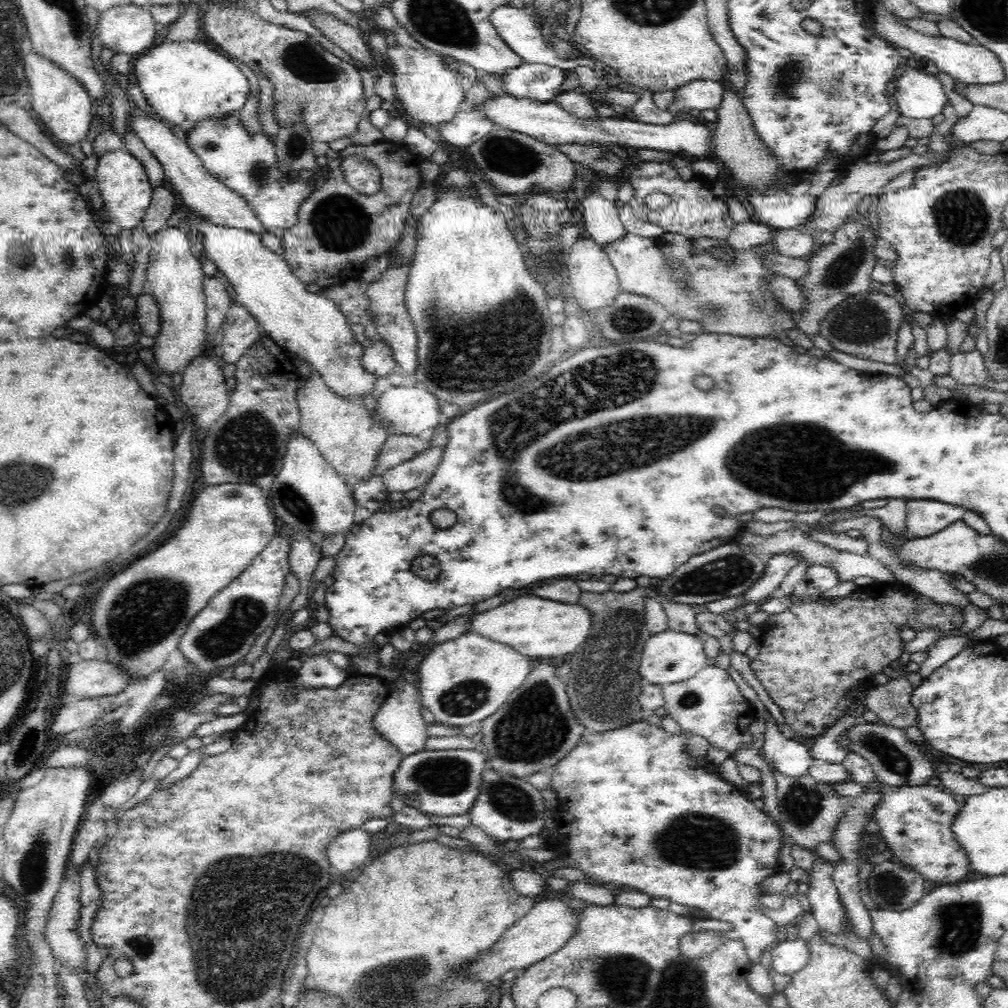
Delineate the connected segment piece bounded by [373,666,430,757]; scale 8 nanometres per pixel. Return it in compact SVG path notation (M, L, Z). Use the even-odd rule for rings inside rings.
M411 666L411 670L402 674L405 676L407 684L401 689L392 690L389 693L373 719L374 727L380 733L380 736L391 742L404 757L424 750L427 748L426 744L430 742L430 737L426 735L427 723L420 714L422 704L420 702L420 693L418 693L418 675L415 673L414 668L416 666Z

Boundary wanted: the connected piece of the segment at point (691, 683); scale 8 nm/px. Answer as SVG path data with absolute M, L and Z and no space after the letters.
M706 666L688 680L675 684L663 683L661 690L664 696L663 708L680 724L683 734L689 738L695 734L702 736L710 746L729 752L730 757L740 747L753 746L748 725L756 718L756 712L726 670L718 666Z

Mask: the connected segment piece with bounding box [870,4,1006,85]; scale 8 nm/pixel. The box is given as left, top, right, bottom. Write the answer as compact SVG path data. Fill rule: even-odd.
M876 4L876 8L872 8L872 27L875 32L887 37L894 45L900 48L908 48L911 54L919 58L926 58L930 62L936 64L936 68L940 71L955 78L956 81L969 84L985 85L1002 83L1006 80L1006 72L1003 65L1000 64L999 57L996 53L984 48L981 44L970 42L962 43L956 39L946 38L945 36L930 36L918 32L912 27L908 27L905 23L898 23L892 17L892 13L882 8L882 4Z

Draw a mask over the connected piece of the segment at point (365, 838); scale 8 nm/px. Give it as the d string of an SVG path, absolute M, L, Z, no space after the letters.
M361 827L346 830L329 844L326 852L329 864L342 876L353 876L370 861L370 849L373 848L371 844L371 834L366 833Z

